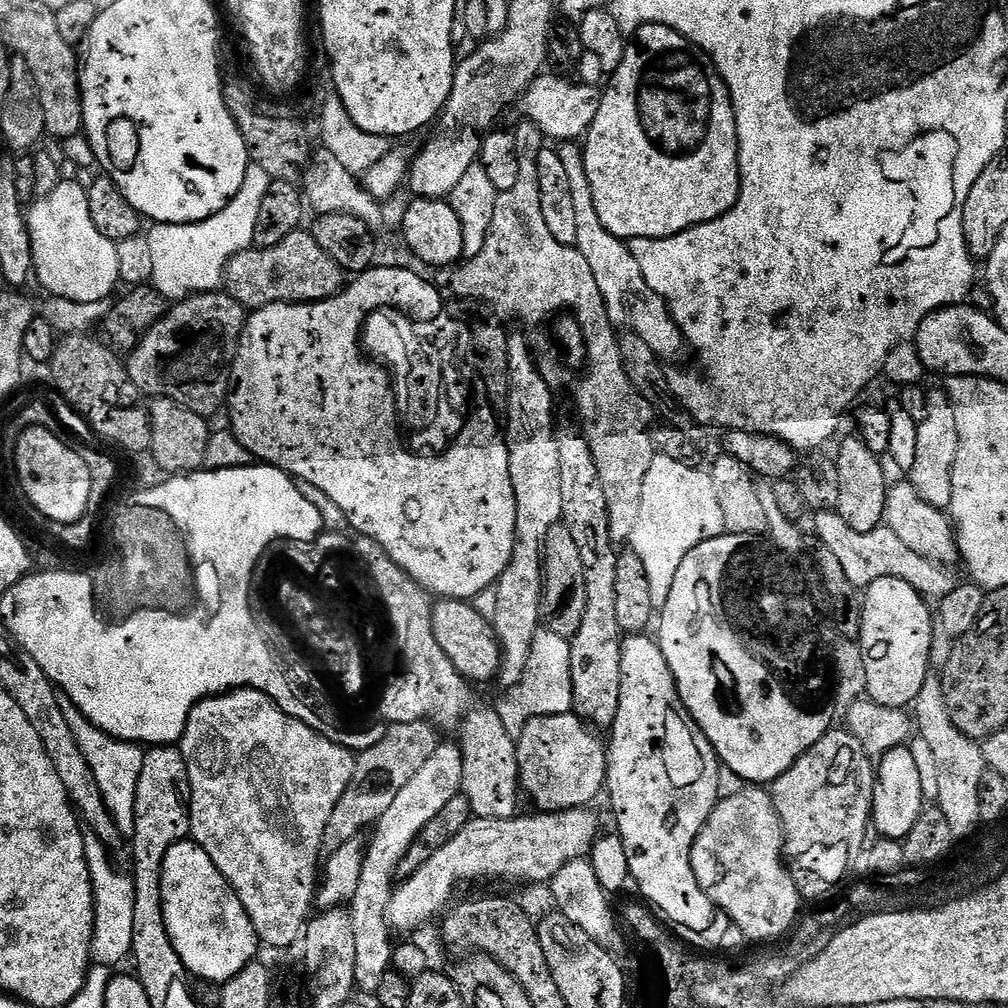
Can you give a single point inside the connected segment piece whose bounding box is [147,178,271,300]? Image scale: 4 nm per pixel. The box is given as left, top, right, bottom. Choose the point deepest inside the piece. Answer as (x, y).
(181, 252)

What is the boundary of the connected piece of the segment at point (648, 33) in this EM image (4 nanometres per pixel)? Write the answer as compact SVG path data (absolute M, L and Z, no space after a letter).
M644 24L634 33L636 41L629 43L622 58L621 65L616 72L611 73L606 87L603 89L601 105L598 107L597 117L589 126L582 140L586 176L590 182L591 193L594 196L594 207L602 225L612 235L622 241L633 240L665 240L668 236L677 236L687 228L697 228L719 216L725 216L735 206L740 197L740 146L738 144L738 130L736 129L736 114L732 109L732 98L724 84L712 57L704 52L694 42L690 42L678 30L665 24Z

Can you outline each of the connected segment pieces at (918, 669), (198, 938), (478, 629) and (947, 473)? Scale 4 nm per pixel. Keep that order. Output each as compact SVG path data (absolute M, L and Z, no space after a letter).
M894 577L878 578L869 585L863 593L862 603L861 636L858 643L866 668L867 699L882 706L907 709L915 705L918 694L930 674L928 663L932 660L933 609L932 612L928 609L929 601L910 586L910 583Z
M185 838L170 846L160 875L160 897L170 942L174 950L178 950L178 958L182 958L186 971L195 979L197 976L200 980L213 980L217 986L223 985L243 973L255 958L256 951L261 951L260 935L254 930L254 922L250 922L250 914L246 914L238 894L228 885L228 879L220 873L218 866L214 866L210 854L206 854L195 840Z
M437 599L432 605L432 625L434 636L442 650L446 650L446 658L454 662L454 666L469 682L476 680L497 679L502 655L500 640L490 623L489 617L484 617L473 605L466 600Z
M929 391L927 393L928 409L926 418L918 423L918 448L915 451L915 461L910 473L910 482L914 490L930 506L947 510L950 506L950 494L954 494L954 458L958 454L958 426L954 422L954 405L947 391Z

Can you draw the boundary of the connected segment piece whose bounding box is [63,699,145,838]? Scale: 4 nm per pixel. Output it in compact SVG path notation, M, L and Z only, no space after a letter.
M65 699L63 705L66 722L70 722L70 730L78 742L78 750L82 750L82 758L86 758L90 770L94 770L94 782L98 782L98 790L102 790L102 798L112 820L118 826L121 837L131 838L134 834L134 802L138 798L145 749L131 744L129 740L116 740L100 728L93 728L72 700Z

